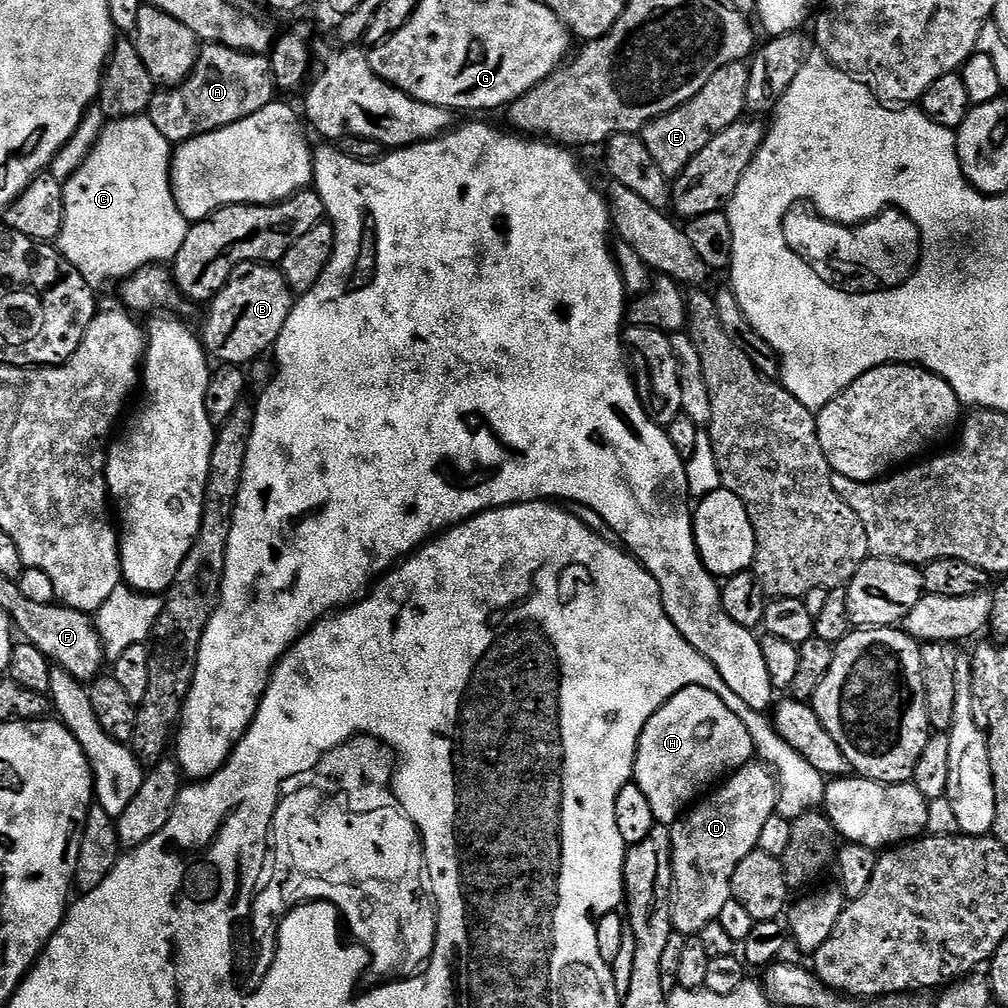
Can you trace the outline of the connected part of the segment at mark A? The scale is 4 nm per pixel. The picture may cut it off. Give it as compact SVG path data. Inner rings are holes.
M205 43L201 47L200 58L190 75L175 88L157 91L149 103L146 115L154 122L154 126L158 126L158 134L162 134L162 138L166 138L169 144L177 146L198 135L218 131L240 119L249 118L255 111L272 102L277 92L272 62L267 55L239 52L230 46Z

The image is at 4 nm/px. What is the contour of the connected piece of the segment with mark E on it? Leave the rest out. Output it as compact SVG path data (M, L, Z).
M747 63L722 66L714 70L714 74L710 74L710 82L706 82L706 86L702 86L702 90L694 94L694 98L654 118L642 129L646 150L650 150L650 158L654 158L654 163L664 176L680 176L694 154L700 153L708 143L718 138L718 134L722 134L722 130L726 130L726 126L745 115L747 81Z

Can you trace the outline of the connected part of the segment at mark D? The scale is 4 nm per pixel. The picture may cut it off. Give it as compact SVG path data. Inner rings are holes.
M763 763L745 764L712 791L709 791L695 806L689 807L670 828L672 834L672 927L684 938L695 937L707 924L719 921L722 906L726 906L726 902L732 899L732 879L738 862L742 862L742 858L757 851L766 821L777 815L776 777L772 769Z

